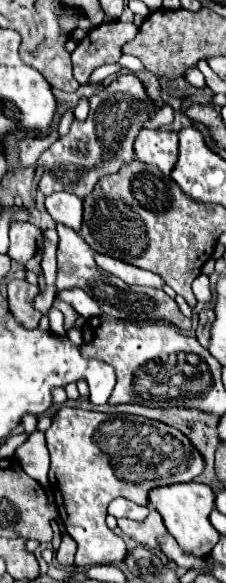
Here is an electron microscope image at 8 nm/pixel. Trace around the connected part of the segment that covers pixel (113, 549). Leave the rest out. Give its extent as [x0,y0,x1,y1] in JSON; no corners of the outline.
[46,407,204,567]

